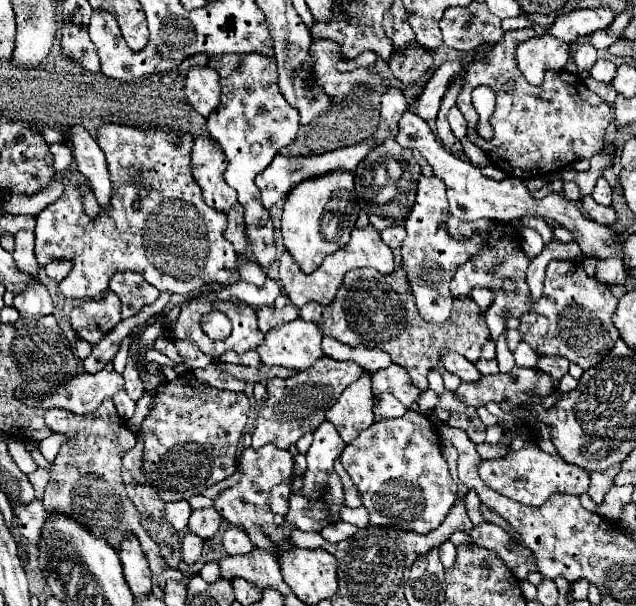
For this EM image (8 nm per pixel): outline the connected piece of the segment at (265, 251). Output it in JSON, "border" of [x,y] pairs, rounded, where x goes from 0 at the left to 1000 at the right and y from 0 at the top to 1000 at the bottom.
{"border":[[[377,91],[381,104],[362,127],[346,130],[349,160],[343,180],[324,196],[333,229],[349,243],[358,259],[358,279],[352,285],[355,302],[374,315],[374,335],[384,342],[384,365],[396,417],[409,437],[425,437],[434,427],[428,361],[409,335],[409,312],[399,305],[399,292],[415,282],[431,256],[465,229],[472,210],[472,186],[459,177],[437,147],[434,97],[415,91]]]}

